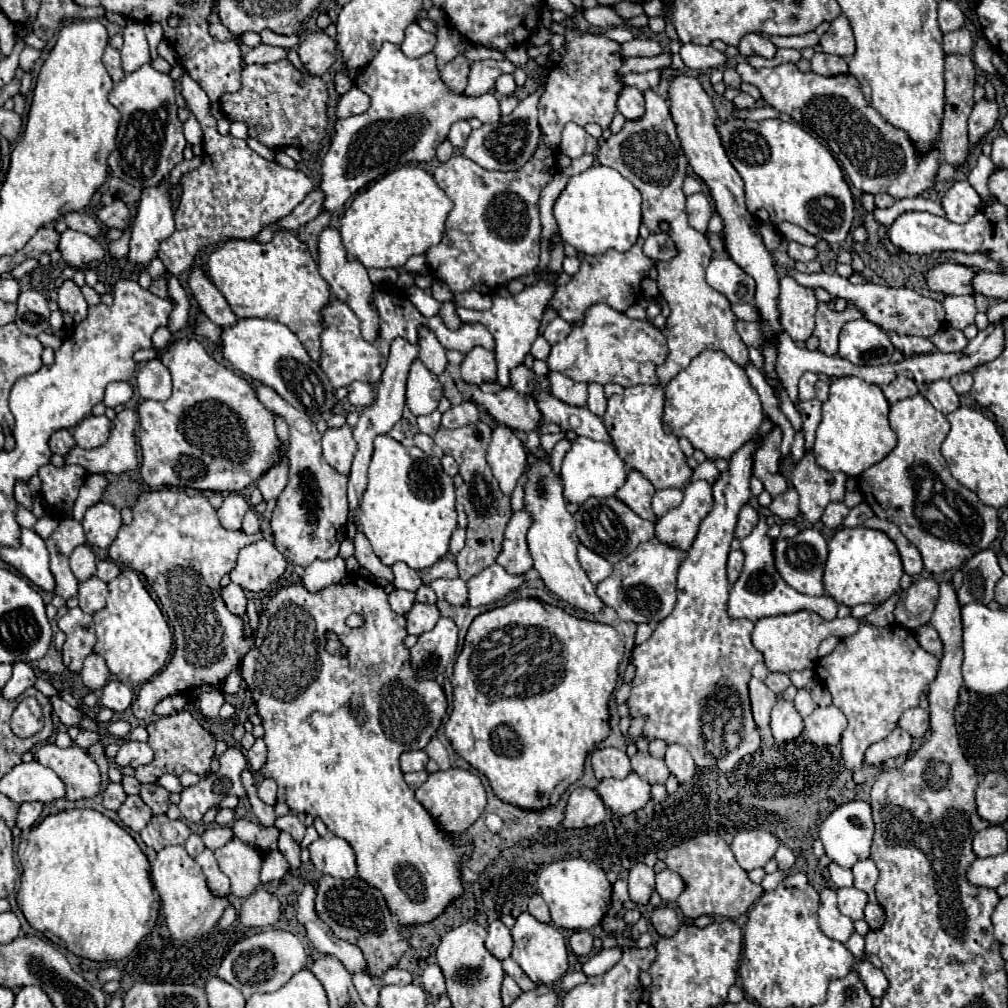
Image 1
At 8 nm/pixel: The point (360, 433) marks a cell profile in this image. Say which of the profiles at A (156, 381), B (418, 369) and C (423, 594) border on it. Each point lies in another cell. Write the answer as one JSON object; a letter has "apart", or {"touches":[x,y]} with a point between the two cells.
{"A":"apart","B":{"touches":[406,381]},"C":"apart"}

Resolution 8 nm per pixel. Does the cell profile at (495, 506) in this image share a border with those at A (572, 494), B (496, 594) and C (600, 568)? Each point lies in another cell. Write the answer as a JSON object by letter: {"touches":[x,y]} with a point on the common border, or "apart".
{"A":"apart","B":{"touches":[480,571]},"C":"apart"}

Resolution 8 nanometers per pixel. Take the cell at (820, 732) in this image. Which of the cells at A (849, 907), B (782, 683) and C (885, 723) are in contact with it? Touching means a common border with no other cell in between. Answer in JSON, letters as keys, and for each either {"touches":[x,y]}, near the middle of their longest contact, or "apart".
{"A":"apart","B":"apart","C":{"touches":[846,720]}}

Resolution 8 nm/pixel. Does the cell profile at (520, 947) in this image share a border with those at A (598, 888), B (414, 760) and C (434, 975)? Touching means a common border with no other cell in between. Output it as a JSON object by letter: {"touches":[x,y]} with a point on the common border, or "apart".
{"A":{"touches":[555,927]},"B":"apart","C":"apart"}

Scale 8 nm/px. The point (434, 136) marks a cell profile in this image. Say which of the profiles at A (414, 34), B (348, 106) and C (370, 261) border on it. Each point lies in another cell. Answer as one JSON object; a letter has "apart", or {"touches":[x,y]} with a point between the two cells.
{"A":{"touches":[412,57]},"B":{"touches":[366,109]},"C":{"touches":[384,175]}}

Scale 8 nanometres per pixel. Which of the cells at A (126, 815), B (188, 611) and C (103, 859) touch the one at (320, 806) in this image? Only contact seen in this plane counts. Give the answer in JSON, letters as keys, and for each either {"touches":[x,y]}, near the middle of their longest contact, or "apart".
{"A":"apart","B":{"touches":[247,652]},"C":"apart"}

